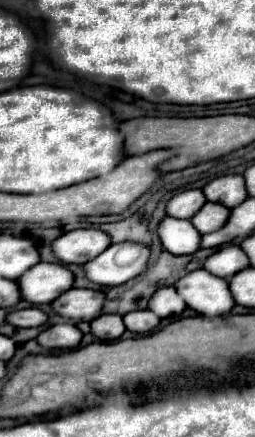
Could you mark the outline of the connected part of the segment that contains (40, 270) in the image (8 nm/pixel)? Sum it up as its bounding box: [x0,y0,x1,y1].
[18,263,74,305]

